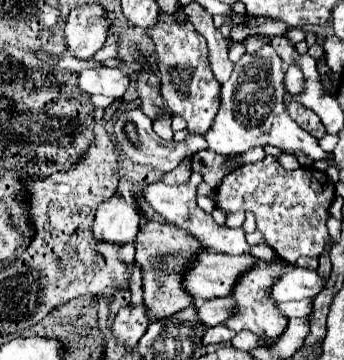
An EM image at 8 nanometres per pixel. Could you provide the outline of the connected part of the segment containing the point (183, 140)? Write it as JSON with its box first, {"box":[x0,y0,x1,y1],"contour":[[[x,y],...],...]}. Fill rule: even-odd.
{"box":[112,110,208,172],"contour":[[[126,110],[118,116],[118,120],[112,126],[112,134],[116,138],[116,144],[120,148],[120,152],[130,158],[136,164],[148,164],[160,172],[170,172],[174,170],[184,158],[190,158],[194,152],[200,152],[204,148],[208,148],[204,144],[204,138],[198,134],[190,134],[188,130],[180,130],[174,132],[174,140],[166,142],[162,140],[154,130],[152,130],[152,120],[148,116],[142,114],[142,110]]]}

